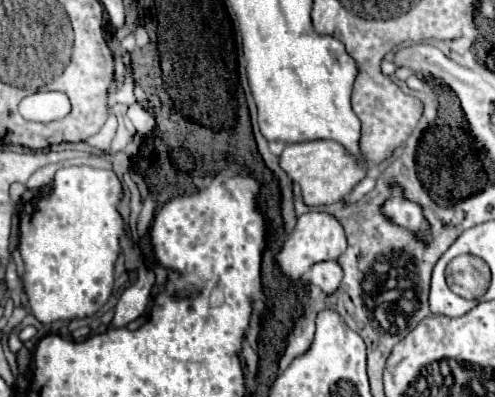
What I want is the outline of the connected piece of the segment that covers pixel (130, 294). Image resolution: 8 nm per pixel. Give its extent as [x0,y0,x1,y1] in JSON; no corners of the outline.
[112,267,154,327]

